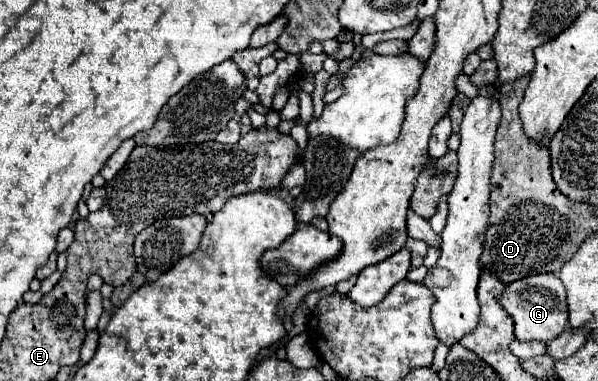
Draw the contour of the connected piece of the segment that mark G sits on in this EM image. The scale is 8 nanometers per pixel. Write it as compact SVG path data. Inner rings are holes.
M535 274L509 284L501 296L501 304L507 306L507 312L515 320L515 338L521 342L549 342L555 340L567 328L565 288L555 274Z

